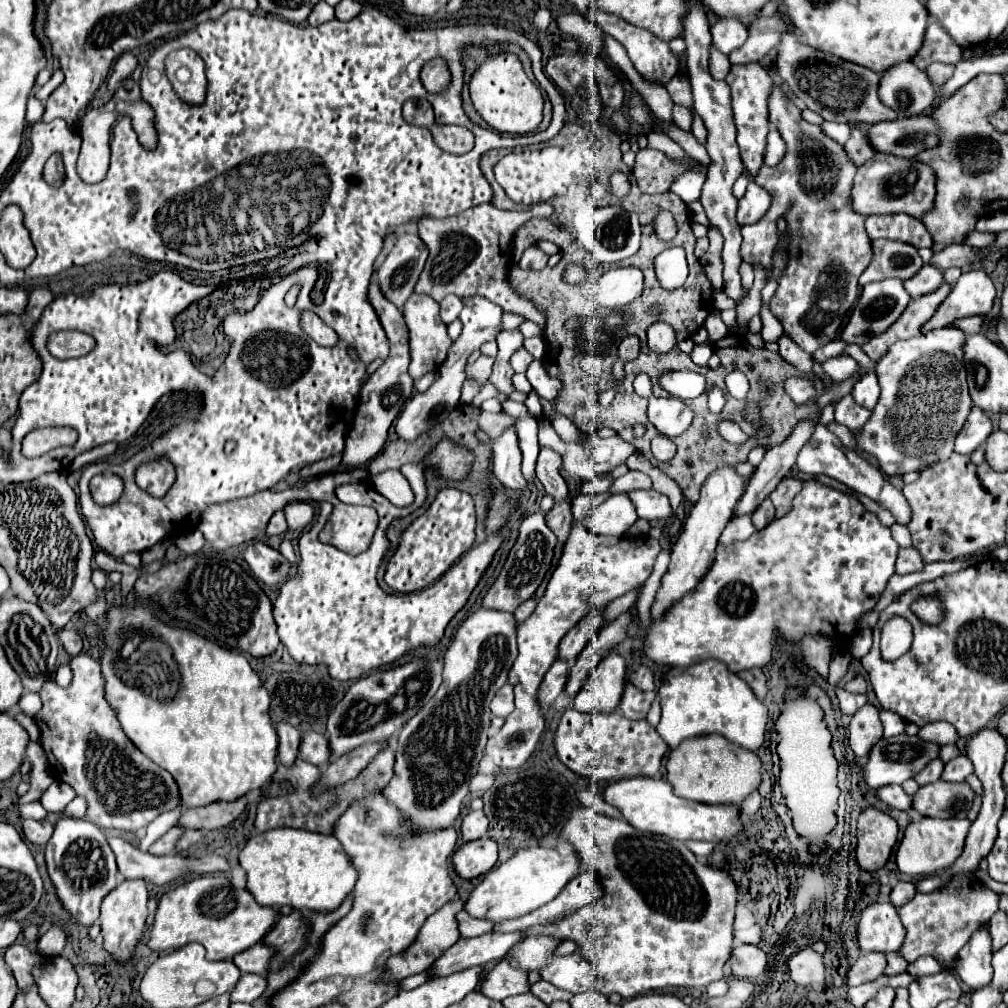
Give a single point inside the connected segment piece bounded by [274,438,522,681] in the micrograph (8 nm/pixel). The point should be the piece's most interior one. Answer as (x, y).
(331, 611)

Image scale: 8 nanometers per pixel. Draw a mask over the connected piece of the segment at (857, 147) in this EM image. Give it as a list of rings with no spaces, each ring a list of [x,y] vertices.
[[[852,127],[852,135],[850,139],[846,141],[844,149],[848,149],[848,157],[856,163],[856,165],[862,165],[866,163],[872,155],[876,155],[876,149],[872,147],[866,131],[862,131],[862,127]]]

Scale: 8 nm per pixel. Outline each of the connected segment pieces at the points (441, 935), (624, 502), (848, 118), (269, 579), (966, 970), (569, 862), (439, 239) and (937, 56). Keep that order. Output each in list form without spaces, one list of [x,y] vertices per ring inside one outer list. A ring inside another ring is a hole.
[[[450,901],[446,903],[444,907],[440,907],[440,911],[436,911],[434,915],[430,915],[424,923],[424,927],[420,929],[420,935],[416,939],[416,943],[404,951],[402,955],[394,955],[388,959],[386,963],[386,975],[384,979],[386,981],[392,981],[392,979],[404,979],[408,975],[416,975],[416,973],[422,973],[426,969],[432,967],[432,963],[436,959],[440,959],[440,955],[444,955],[444,951],[452,945],[458,943],[458,939],[462,939],[460,935],[460,929],[456,927],[456,911],[462,911],[464,909],[464,901]]]
[[[610,495],[586,517],[586,525],[594,535],[624,535],[638,515],[628,495]]]
[[[792,33],[780,35],[778,59],[776,59],[778,75],[788,85],[794,97],[800,97],[808,109],[820,113],[826,121],[840,121],[852,125],[874,125],[880,121],[894,121],[896,111],[880,103],[878,99],[878,81],[880,75],[862,65],[844,61],[836,55],[816,51],[804,43],[800,43]]]
[[[254,541],[246,545],[244,561],[252,569],[254,577],[266,585],[274,585],[274,583],[282,585],[288,579],[288,571],[290,571],[288,559],[266,543]]]
[[[984,925],[978,933],[972,935],[972,939],[966,943],[966,947],[960,951],[956,959],[958,977],[974,989],[986,987],[992,981],[992,951],[990,951],[992,939],[988,933],[988,925]]]
[[[526,847],[516,851],[506,863],[492,867],[478,887],[470,893],[466,903],[466,911],[472,917],[490,919],[490,921],[506,921],[520,915],[526,915],[544,903],[552,901],[568,881],[572,881],[580,873],[580,861],[576,851],[562,855],[554,847]]]
[[[492,203],[472,207],[464,213],[446,219],[420,219],[418,237],[426,243],[430,255],[426,267],[416,283],[416,293],[430,295],[434,301],[442,301],[446,295],[454,293],[458,297],[482,295],[492,303],[500,305],[506,313],[516,313],[540,327],[540,337],[544,337],[546,319],[544,313],[530,301],[520,297],[508,283],[510,271],[510,245],[514,231],[528,221],[528,211],[502,211]]]
[[[930,17],[928,31],[924,35],[924,47],[920,47],[912,63],[924,71],[934,61],[958,63],[960,59],[962,59],[962,47],[954,43],[954,39],[942,29],[942,25],[934,17]]]

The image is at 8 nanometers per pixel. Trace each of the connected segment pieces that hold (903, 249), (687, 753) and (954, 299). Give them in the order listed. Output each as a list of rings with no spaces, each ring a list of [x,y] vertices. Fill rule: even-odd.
[[[876,239],[872,241],[872,249],[874,249],[874,259],[860,277],[860,285],[872,281],[884,281],[890,277],[910,279],[924,265],[918,251],[908,243],[892,239]]]
[[[704,735],[704,739],[688,739],[684,747],[668,753],[666,777],[678,797],[698,803],[736,803],[740,805],[760,785],[760,759],[754,751],[744,751],[720,735]]]
[[[982,269],[964,271],[950,295],[942,301],[934,317],[922,327],[924,331],[946,327],[966,315],[986,315],[994,303],[994,283]]]

